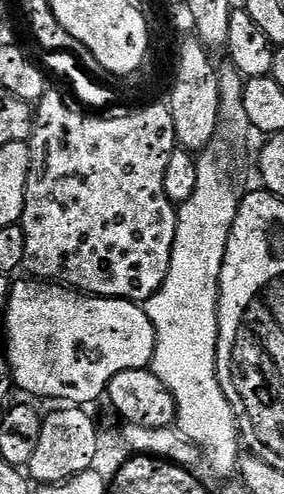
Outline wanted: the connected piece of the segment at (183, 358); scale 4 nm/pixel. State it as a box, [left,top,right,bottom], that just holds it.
[144,65,251,474]

